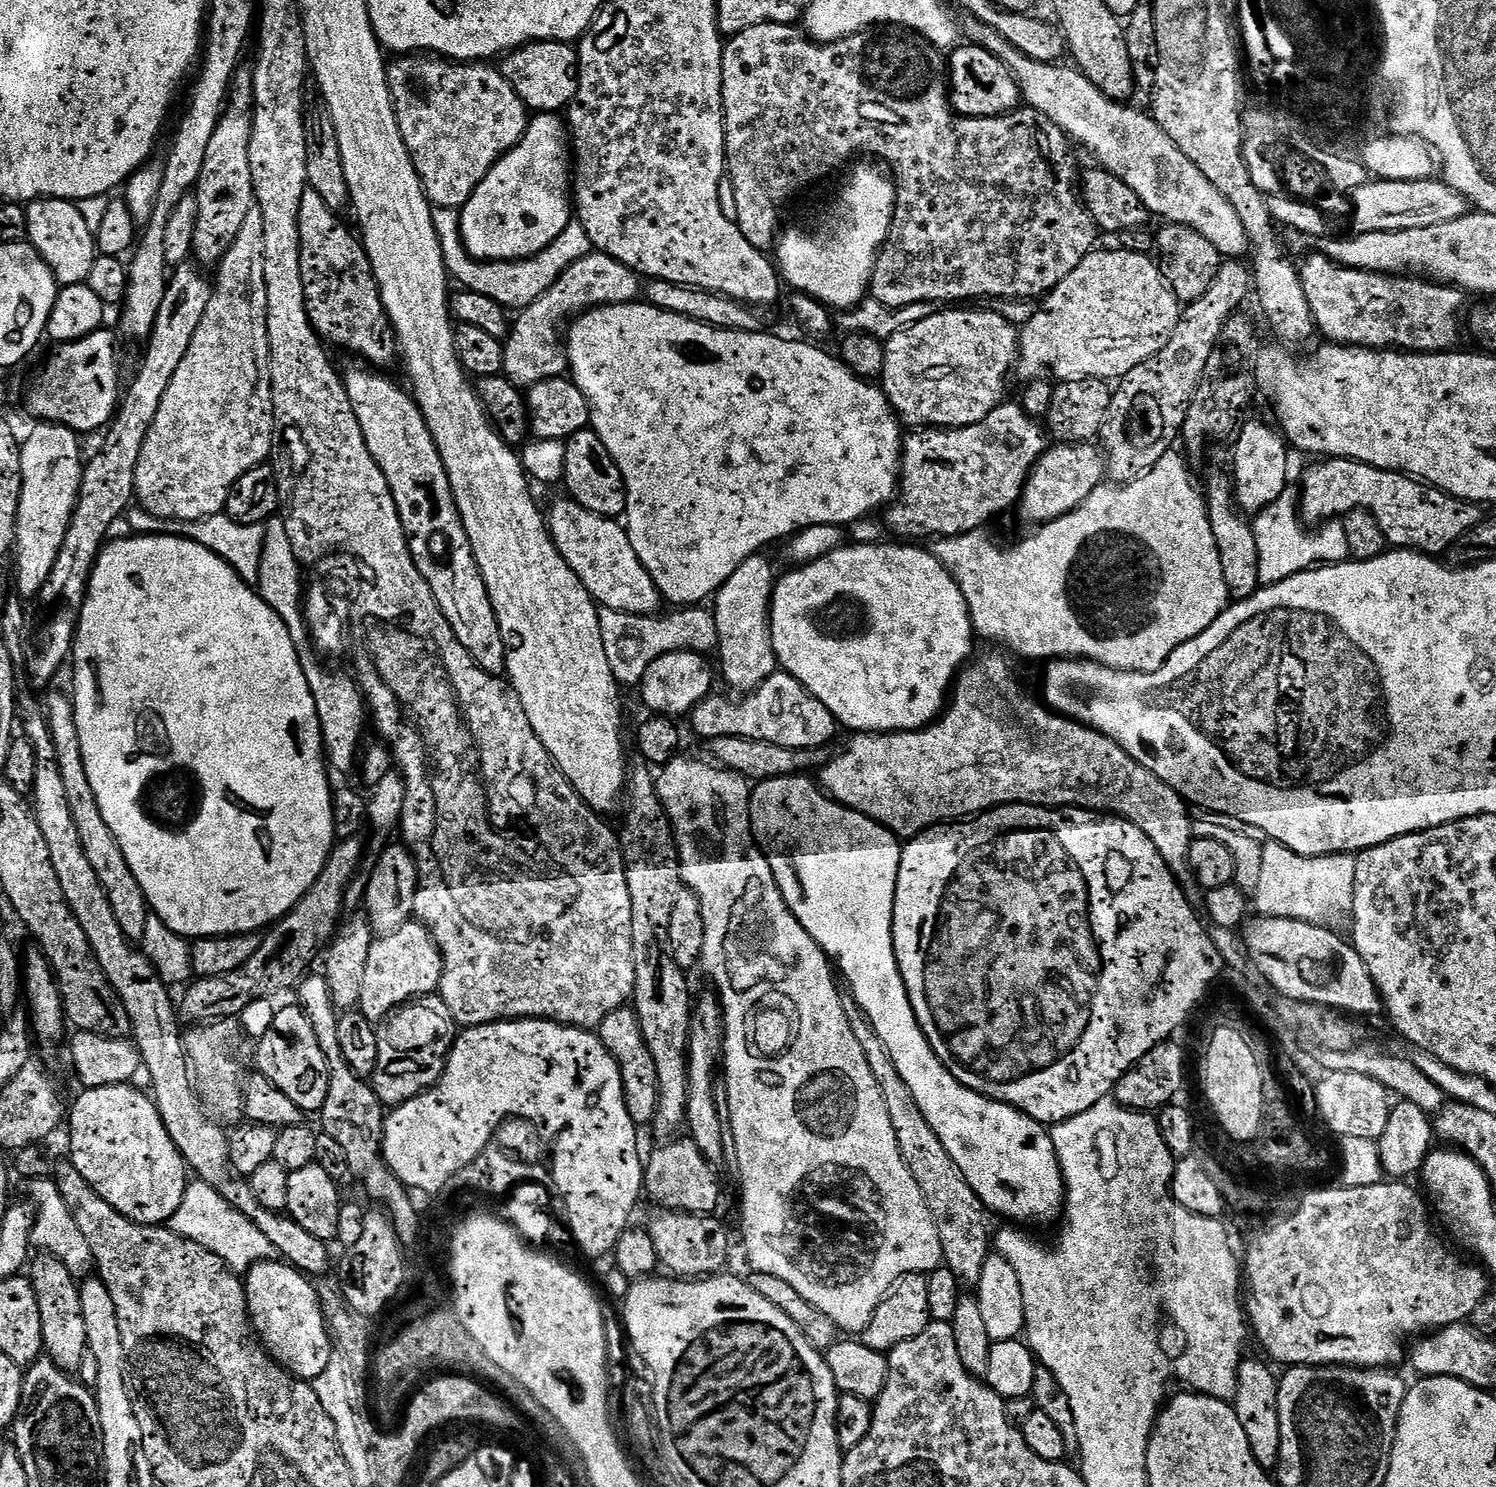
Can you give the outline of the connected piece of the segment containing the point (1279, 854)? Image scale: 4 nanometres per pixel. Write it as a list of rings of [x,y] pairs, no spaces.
[[[1264,844],[1262,878],[1254,893],[1254,908],[1261,916],[1296,919],[1327,930],[1340,928],[1352,919],[1356,856],[1303,856],[1284,844]]]

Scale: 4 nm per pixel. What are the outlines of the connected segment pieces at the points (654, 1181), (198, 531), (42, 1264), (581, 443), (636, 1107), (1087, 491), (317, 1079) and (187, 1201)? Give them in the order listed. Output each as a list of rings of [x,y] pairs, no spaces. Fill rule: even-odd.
[[[673,1138],[667,1142],[661,1143],[660,1148],[652,1152],[652,1157],[647,1157],[644,1165],[644,1192],[653,1200],[654,1203],[660,1204],[661,1209],[670,1212],[689,1212],[699,1216],[707,1216],[715,1213],[716,1207],[720,1204],[720,1180],[716,1177],[717,1169],[702,1154],[696,1143],[690,1138]]]
[[[139,506],[129,507],[126,513],[127,520],[129,533],[138,536],[169,536],[170,538],[198,542],[198,546],[206,546],[206,550],[221,556],[240,575],[245,584],[256,586],[260,583],[260,567],[264,553],[264,524],[234,522],[226,514],[207,516],[205,520],[158,518],[154,514],[150,514],[150,510]]]
[[[40,1254],[36,1257],[31,1261],[28,1277],[32,1282],[35,1297],[38,1298],[45,1353],[63,1372],[79,1373],[83,1356],[87,1352],[87,1332],[84,1314],[82,1314],[81,1287],[77,1279],[56,1257],[47,1254]]]
[[[591,430],[576,432],[566,441],[565,472],[563,487],[568,487],[567,495],[581,504],[586,510],[606,519],[623,517],[628,510],[628,487],[624,485],[622,470],[614,462],[610,450]]]
[[[625,1006],[606,1014],[601,1022],[598,1035],[606,1050],[618,1062],[618,1070],[622,1074],[624,1101],[630,1118],[638,1126],[651,1125],[656,1116],[658,1106],[658,1070],[654,1066],[654,1054],[650,1054],[650,1046],[646,1046],[646,1038],[642,1034],[640,1019],[635,1007]]]
[[[1057,443],[1053,447],[1049,447],[1044,455],[1041,456],[1040,461],[1032,467],[1028,481],[1024,484],[1024,493],[1020,496],[1018,505],[1020,520],[1024,524],[1043,526],[1062,518],[1066,514],[1070,514],[1078,506],[1082,506],[1082,502],[1086,502],[1086,498],[1090,498],[1090,494],[1094,494],[1096,488],[1105,483],[1105,454],[1095,443]]]
[[[299,1006],[284,1008],[263,1029],[256,1045],[255,1067],[259,1075],[270,1078],[282,1094],[287,1094],[305,1114],[319,1113],[326,1102],[326,1090],[330,1090],[328,1063],[326,1054],[322,1054],[322,1046],[318,1046],[318,1034],[314,1034],[314,1026],[310,1026],[310,1018],[306,1018],[304,1009]]]
[[[193,1179],[189,1183],[182,1206],[178,1206],[173,1214],[170,1227],[174,1234],[198,1242],[198,1246],[206,1246],[206,1250],[218,1254],[229,1272],[243,1273],[252,1265],[271,1261],[277,1255],[270,1238],[266,1238],[266,1234],[262,1234],[262,1230],[258,1230],[258,1226],[254,1226],[246,1214],[234,1210],[234,1206],[230,1206],[226,1198],[218,1194],[218,1190],[201,1180]]]

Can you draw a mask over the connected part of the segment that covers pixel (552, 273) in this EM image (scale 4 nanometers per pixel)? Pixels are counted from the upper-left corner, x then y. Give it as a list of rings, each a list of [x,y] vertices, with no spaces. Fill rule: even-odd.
[[[433,207],[432,209],[432,221],[434,222],[435,226],[435,232],[438,234],[439,238],[439,244],[442,246],[442,252],[443,252],[443,260],[444,265],[447,266],[447,270],[449,272],[449,277],[456,283],[456,281],[460,282],[459,284],[463,289],[466,289],[467,291],[478,293],[478,294],[484,294],[488,298],[494,299],[499,304],[503,305],[504,307],[510,309],[510,310],[523,310],[527,308],[529,305],[533,303],[533,301],[537,300],[538,297],[542,295],[542,293],[546,293],[548,291],[551,291],[558,280],[558,278],[568,269],[572,264],[574,264],[576,261],[580,261],[582,257],[586,257],[589,255],[591,251],[593,251],[592,243],[589,240],[589,235],[586,234],[585,227],[582,226],[582,224],[579,222],[579,220],[572,220],[569,221],[569,224],[564,227],[564,230],[562,234],[558,236],[546,248],[544,251],[540,251],[537,256],[532,256],[530,259],[522,260],[522,261],[477,261],[473,259],[473,257],[469,254],[467,250],[465,250],[464,241],[461,238],[461,232],[460,232],[460,214],[457,209],[454,208],[446,208],[446,207]]]

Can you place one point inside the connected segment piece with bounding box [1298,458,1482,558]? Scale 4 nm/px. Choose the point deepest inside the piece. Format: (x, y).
(1415, 516)

